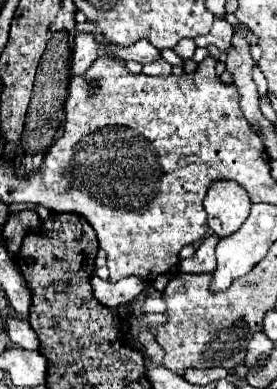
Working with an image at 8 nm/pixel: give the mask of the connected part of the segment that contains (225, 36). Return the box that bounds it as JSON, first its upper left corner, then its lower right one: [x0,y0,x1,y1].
[194,16,234,50]

